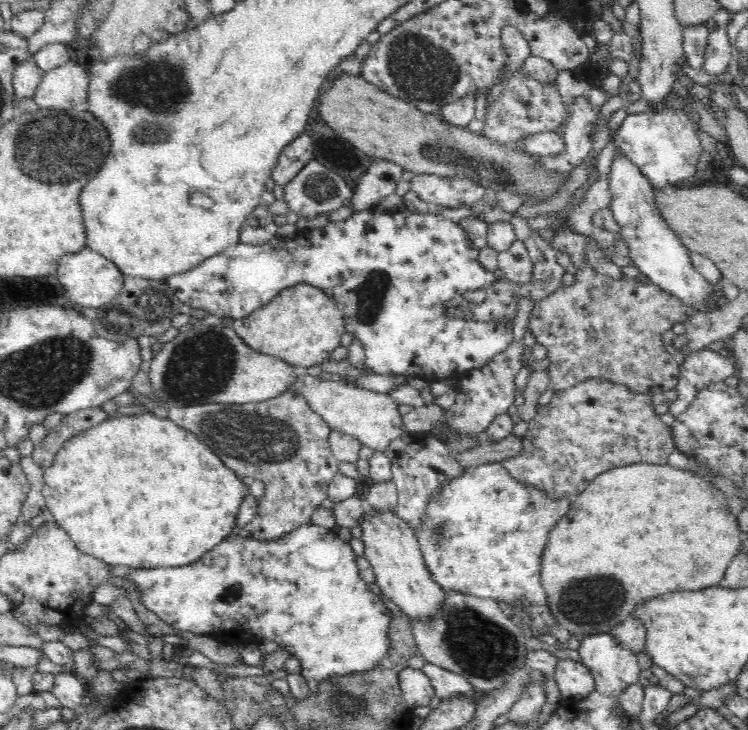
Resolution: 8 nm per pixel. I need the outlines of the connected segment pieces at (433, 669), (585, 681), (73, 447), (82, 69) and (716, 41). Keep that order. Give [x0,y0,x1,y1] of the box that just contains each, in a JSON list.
[[421,662,479,700],[555,659,594,699],[42,413,250,569],[33,62,89,111],[704,26,732,75]]

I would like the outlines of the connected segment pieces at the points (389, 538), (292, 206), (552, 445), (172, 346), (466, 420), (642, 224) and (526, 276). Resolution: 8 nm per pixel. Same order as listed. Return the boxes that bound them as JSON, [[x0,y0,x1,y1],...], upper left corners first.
[[359,508,444,620],[283,157,352,219],[501,378,675,498],[149,324,297,408],[444,340,522,433],[608,152,712,310],[498,239,533,284]]

